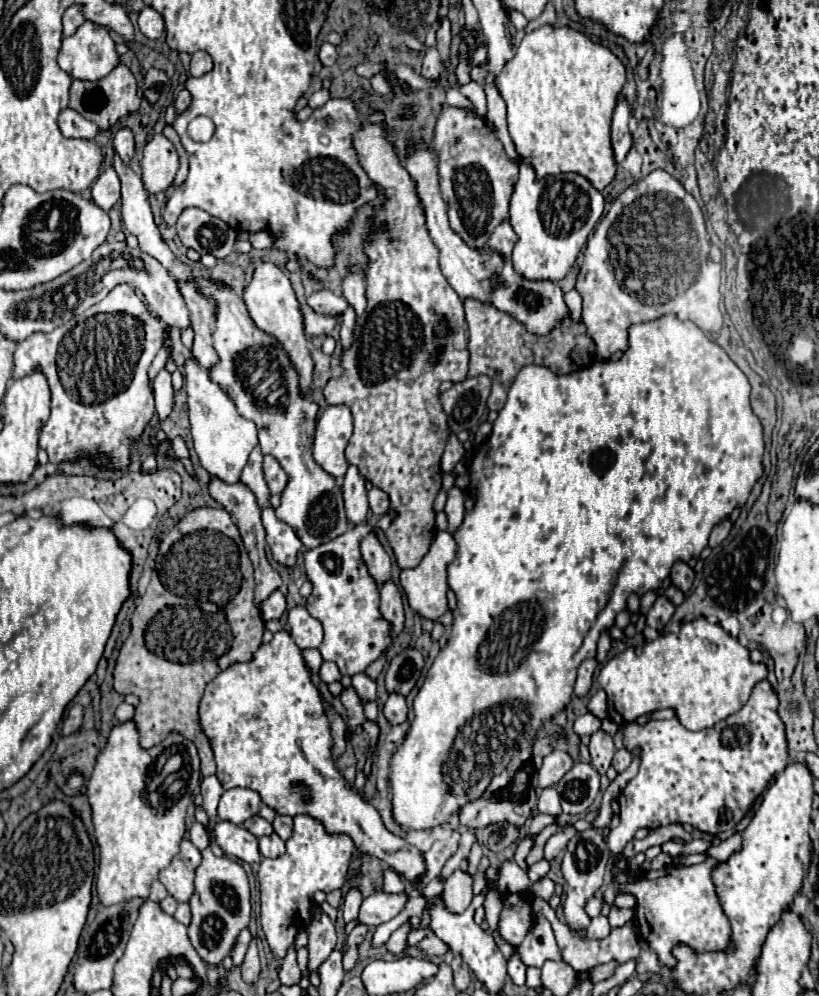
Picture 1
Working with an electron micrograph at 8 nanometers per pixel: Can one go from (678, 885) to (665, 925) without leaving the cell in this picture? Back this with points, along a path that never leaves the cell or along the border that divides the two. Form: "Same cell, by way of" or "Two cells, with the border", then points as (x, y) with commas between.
Same cell, by way of (675, 906)

